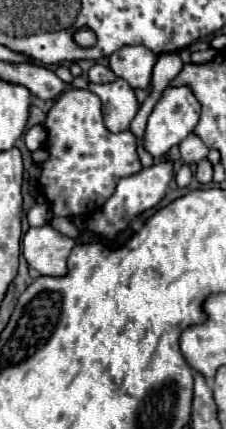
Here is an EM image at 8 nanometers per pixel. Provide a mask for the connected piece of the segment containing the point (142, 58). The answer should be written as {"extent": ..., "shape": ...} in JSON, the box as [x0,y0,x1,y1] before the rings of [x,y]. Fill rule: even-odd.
{"extent":[109,45,157,89],"shape":[[[125,45],[109,57],[109,67],[117,77],[125,79],[133,89],[147,89],[151,83],[151,71],[155,61],[157,57],[149,49]]]}

